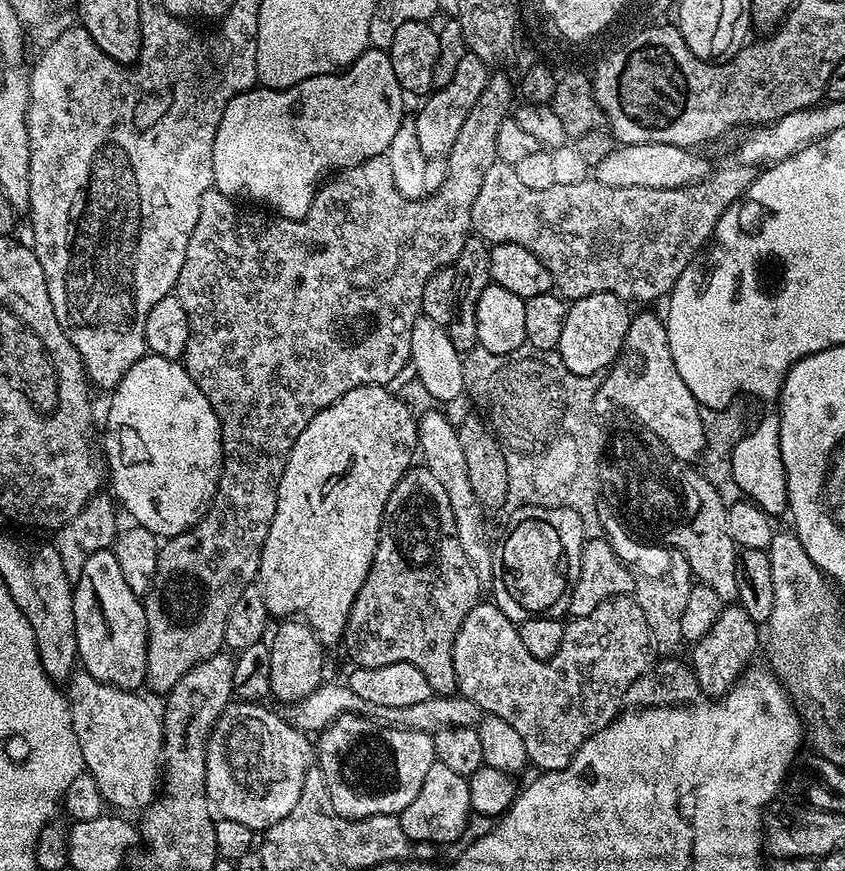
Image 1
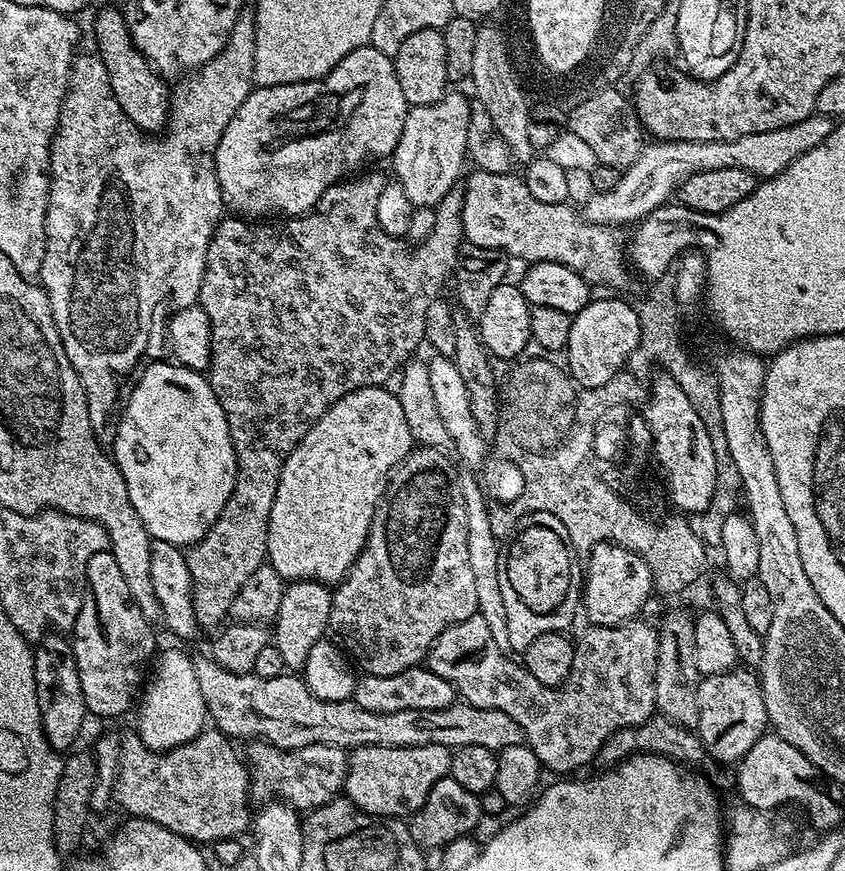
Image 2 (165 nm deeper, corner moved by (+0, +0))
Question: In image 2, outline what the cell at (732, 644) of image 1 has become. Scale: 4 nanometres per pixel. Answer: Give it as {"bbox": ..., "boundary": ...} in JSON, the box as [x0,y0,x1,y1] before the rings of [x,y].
{"bbox":[696,668,769,763],"boundary":[[[748,668],[705,675],[698,688],[698,720],[696,732],[705,753],[718,762],[739,763],[769,727],[759,677]]]}

